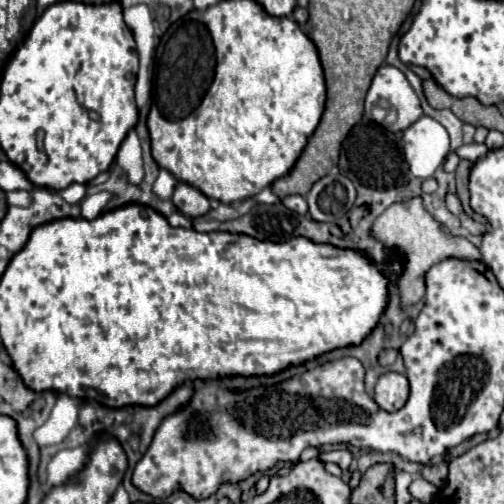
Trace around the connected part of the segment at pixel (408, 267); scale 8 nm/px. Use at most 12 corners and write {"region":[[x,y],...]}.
{"region":[[422,196],[394,202],[372,234],[406,256],[402,304],[426,294],[424,276],[456,258],[458,236],[424,208]]}

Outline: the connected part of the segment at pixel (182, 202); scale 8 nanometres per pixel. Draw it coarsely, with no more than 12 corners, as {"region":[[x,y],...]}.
{"region":[[184,182],[172,202],[186,218],[200,218],[210,200]]}

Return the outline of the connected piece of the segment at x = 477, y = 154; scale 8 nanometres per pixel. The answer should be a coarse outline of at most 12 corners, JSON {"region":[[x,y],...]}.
{"region":[[485,144],[462,145],[455,151],[461,159],[472,162],[484,157]]}

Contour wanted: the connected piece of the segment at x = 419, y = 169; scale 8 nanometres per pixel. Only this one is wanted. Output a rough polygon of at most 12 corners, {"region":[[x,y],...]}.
{"region":[[422,116],[403,132],[410,172],[430,178],[450,152],[448,132]]}

